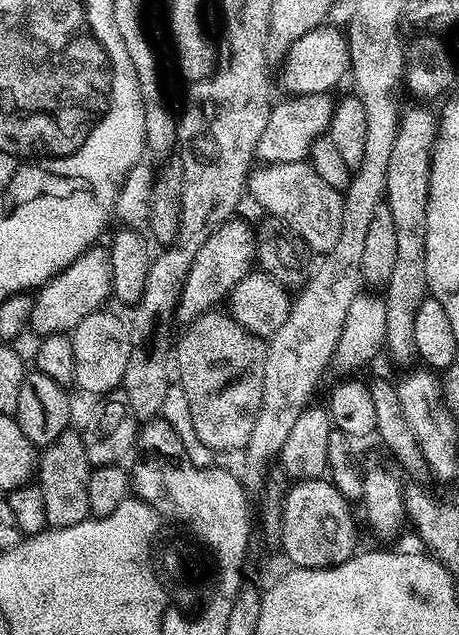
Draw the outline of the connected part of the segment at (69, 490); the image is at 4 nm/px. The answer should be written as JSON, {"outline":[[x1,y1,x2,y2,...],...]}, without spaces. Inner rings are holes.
{"outline":[[69,428,57,440,42,447,37,458,37,485,45,496,45,520,48,527,69,528,81,524,91,514,89,508,89,476,93,467,85,456,83,435,78,429]]}

